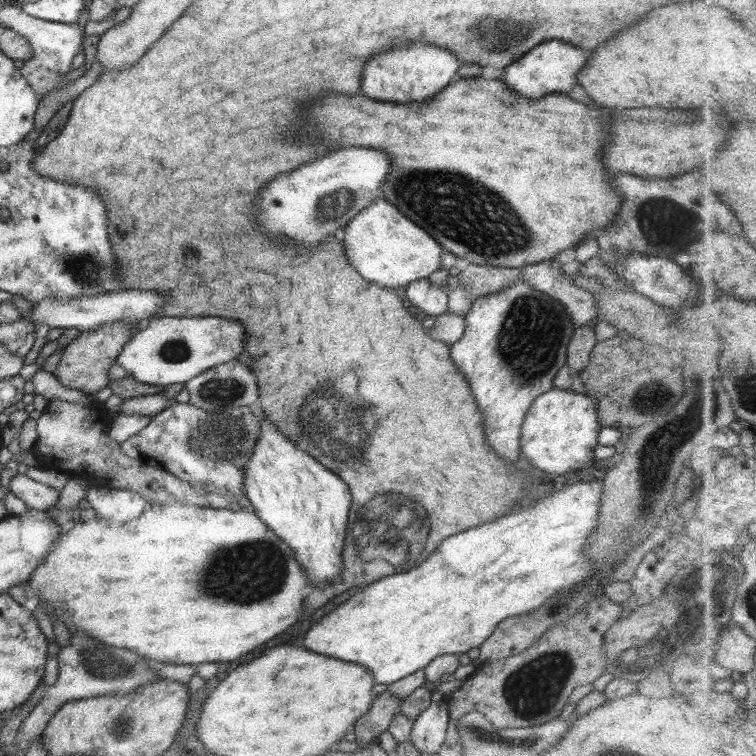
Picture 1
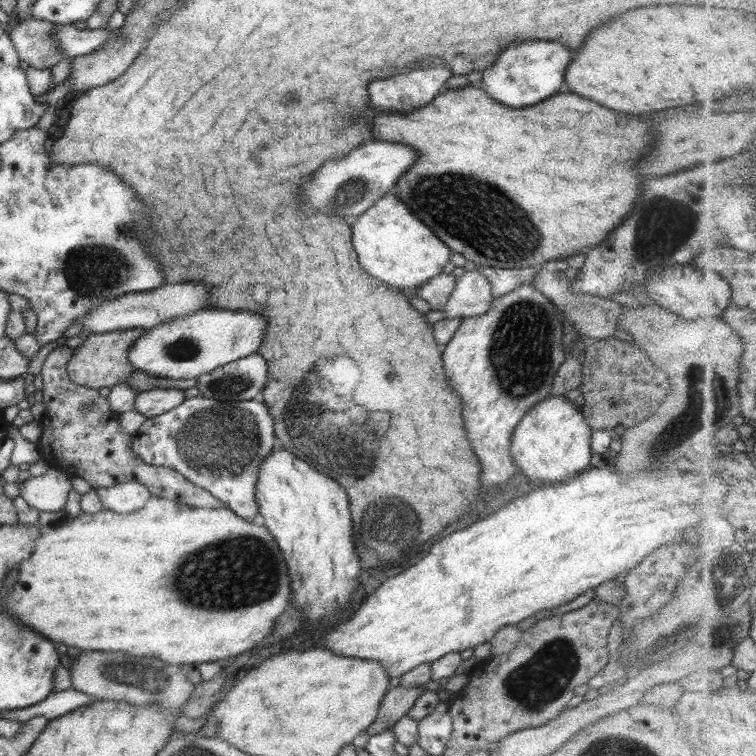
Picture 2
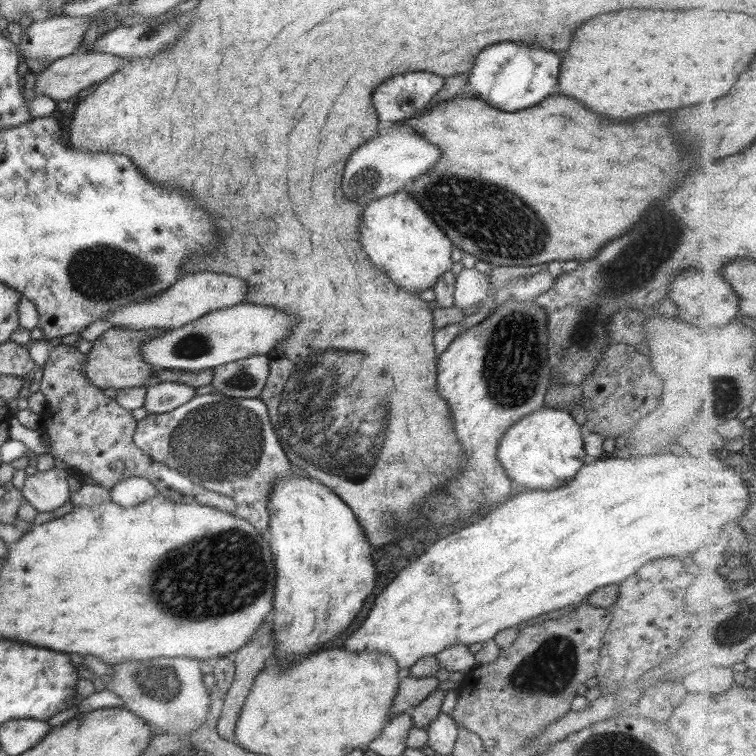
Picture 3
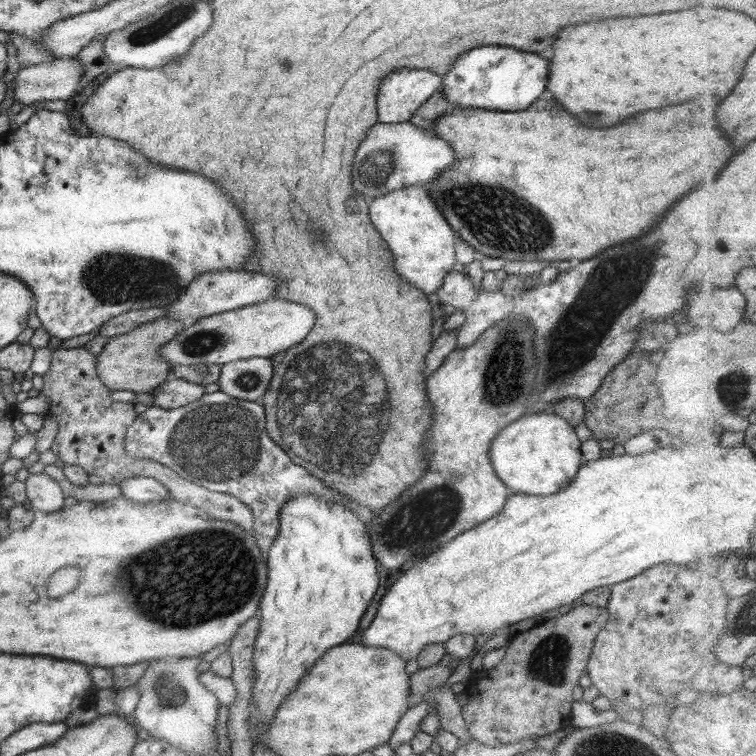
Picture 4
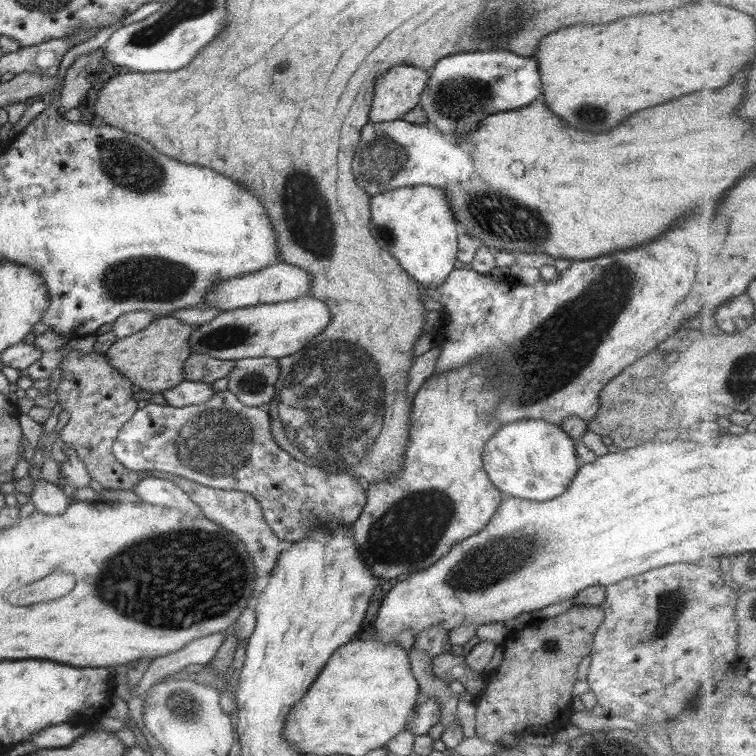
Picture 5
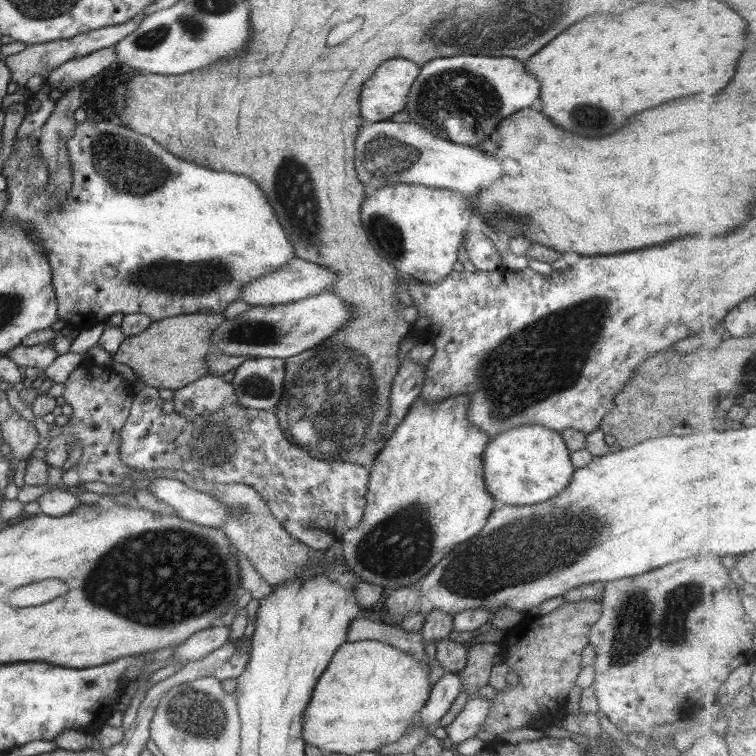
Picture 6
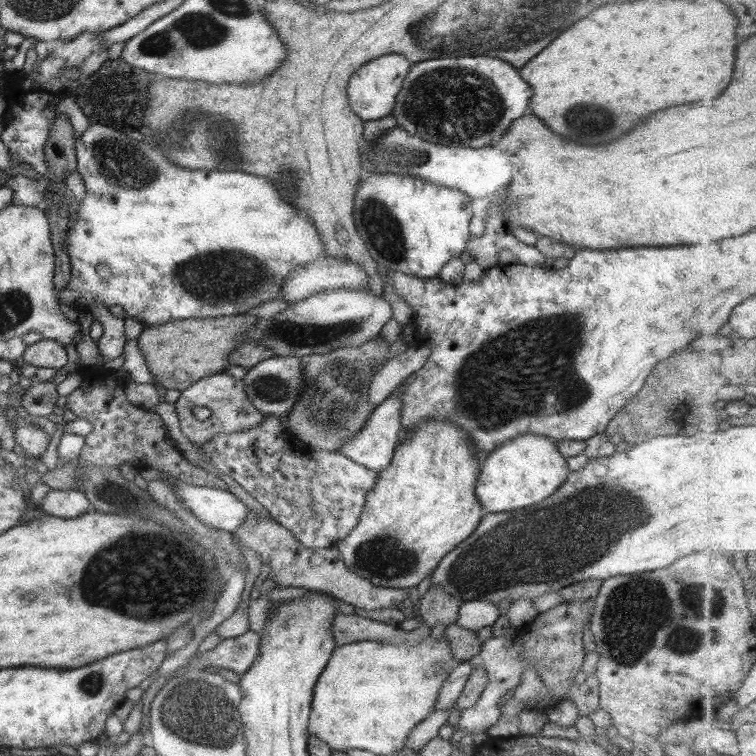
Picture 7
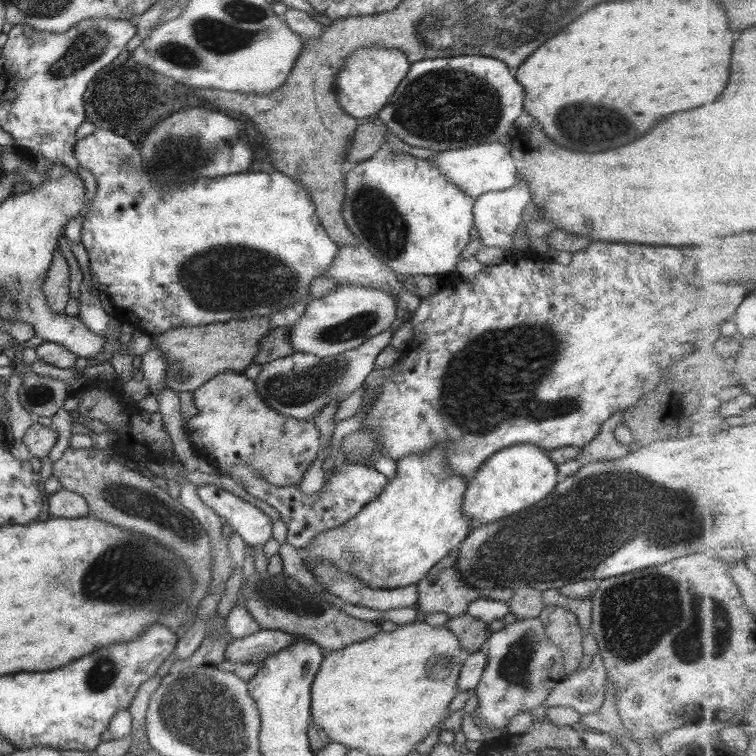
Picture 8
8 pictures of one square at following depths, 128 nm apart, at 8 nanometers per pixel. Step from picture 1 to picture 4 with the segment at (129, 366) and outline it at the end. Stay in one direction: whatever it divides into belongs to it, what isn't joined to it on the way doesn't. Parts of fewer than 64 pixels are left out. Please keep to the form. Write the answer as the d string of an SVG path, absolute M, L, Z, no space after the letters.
M269 299L237 310L188 323L185 330L161 347L160 355L172 365L226 364L252 357L271 358L297 346L313 330L316 314L306 306Z

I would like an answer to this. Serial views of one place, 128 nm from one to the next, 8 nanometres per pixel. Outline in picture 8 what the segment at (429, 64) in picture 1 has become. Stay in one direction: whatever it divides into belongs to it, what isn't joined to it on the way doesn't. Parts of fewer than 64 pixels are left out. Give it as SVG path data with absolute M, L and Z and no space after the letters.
M360 47L350 53L344 66L340 68L336 82L336 98L346 114L363 121L376 118L377 114L388 105L390 97L396 92L402 79L411 68L406 54L401 50L382 47Z

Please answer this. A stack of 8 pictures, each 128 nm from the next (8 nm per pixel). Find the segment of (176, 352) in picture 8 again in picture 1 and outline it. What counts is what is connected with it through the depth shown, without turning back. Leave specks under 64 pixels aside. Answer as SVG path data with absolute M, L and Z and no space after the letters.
M108 322L97 330L81 333L76 340L62 350L62 358L58 368L52 372L56 379L68 388L81 390L87 395L94 395L109 382L108 370L116 364L118 354L131 340L132 328L130 322Z

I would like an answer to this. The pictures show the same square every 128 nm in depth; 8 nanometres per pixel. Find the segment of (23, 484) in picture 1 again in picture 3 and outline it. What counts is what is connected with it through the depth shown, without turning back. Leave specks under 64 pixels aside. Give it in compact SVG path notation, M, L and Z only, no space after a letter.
M54 466L50 470L28 475L21 490L24 501L31 504L38 512L50 512L60 508L70 499L67 478L72 478L68 470L60 470Z

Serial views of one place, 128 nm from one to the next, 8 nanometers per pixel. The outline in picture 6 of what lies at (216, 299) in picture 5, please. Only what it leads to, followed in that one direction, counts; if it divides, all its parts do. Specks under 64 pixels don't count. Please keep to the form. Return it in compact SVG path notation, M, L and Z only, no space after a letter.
M291 258L286 262L286 265L282 266L279 270L271 272L271 274L268 274L262 279L258 278L252 283L246 284L246 287L240 290L240 300L252 307L292 303L313 295L321 294L330 289L335 279L338 278L338 274L335 274L334 271L324 266L319 266L307 260Z

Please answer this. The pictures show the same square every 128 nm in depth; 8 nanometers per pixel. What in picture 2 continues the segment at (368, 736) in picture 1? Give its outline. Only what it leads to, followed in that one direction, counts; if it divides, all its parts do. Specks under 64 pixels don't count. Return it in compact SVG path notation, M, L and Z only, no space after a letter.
M402 685L388 689L380 702L378 716L374 718L374 722L370 722L370 726L364 732L372 736L392 729L400 718L407 716L414 702L426 690L426 686L402 687Z

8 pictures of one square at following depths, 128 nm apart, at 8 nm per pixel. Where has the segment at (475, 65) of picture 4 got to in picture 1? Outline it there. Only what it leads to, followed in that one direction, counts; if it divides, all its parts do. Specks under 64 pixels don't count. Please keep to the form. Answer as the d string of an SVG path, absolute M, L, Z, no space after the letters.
M550 39L510 63L500 80L508 86L508 90L524 98L542 98L546 94L560 94L560 92L568 94L576 82L580 68L586 65L588 59L590 59L590 52L584 52L570 43L564 44L564 41L558 39Z

